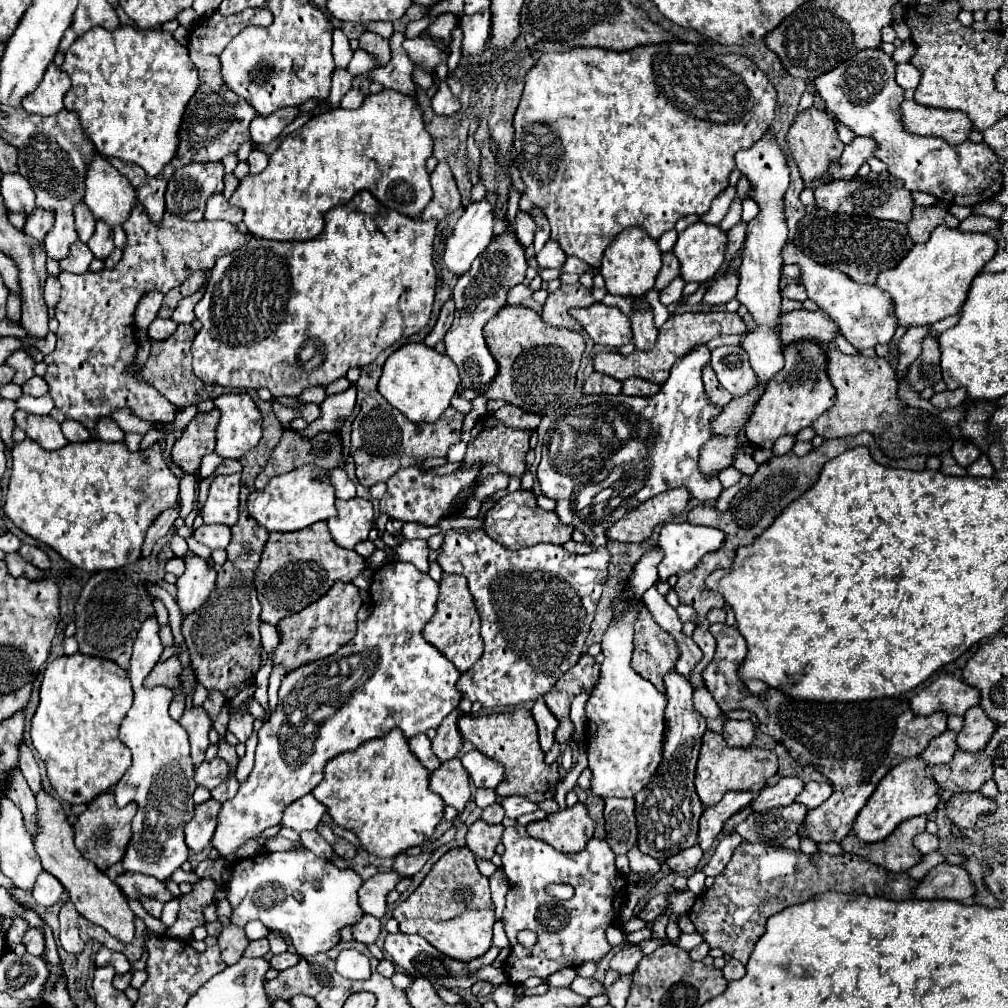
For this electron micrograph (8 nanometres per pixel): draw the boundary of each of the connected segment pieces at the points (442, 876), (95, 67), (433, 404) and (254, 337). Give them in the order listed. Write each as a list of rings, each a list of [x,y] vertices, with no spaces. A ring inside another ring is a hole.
[[[468,847],[450,849],[430,869],[420,887],[402,901],[394,911],[402,933],[416,933],[434,945],[446,957],[456,961],[472,961],[492,947],[494,903],[490,899],[488,879],[478,871]]]
[[[130,25],[118,27],[114,31],[92,27],[70,45],[64,55],[62,71],[68,73],[72,81],[72,89],[64,97],[64,107],[78,113],[98,153],[136,163],[152,177],[158,175],[176,153],[176,129],[180,127],[180,117],[184,115],[184,107],[192,93],[196,93],[200,85],[198,69],[192,63],[188,49],[180,45],[170,31],[144,31]]]
[[[406,343],[386,359],[378,381],[378,391],[410,421],[434,423],[450,407],[450,399],[458,391],[458,385],[458,369],[446,353],[438,353],[424,343]]]
[[[360,191],[354,195],[344,207],[332,209],[326,213],[326,227],[324,231],[312,239],[312,241],[268,241],[268,239],[256,239],[232,253],[220,257],[216,261],[210,283],[206,285],[204,297],[196,305],[196,317],[202,321],[200,333],[194,337],[192,343],[192,369],[198,379],[202,379],[206,385],[222,385],[232,389],[260,389],[266,387],[274,397],[292,395],[298,397],[302,391],[310,387],[328,387],[332,381],[346,377],[348,369],[352,367],[364,367],[370,365],[380,351],[396,343],[400,337],[410,337],[418,331],[422,331],[432,313],[432,301],[434,301],[434,289],[436,289],[436,269],[432,265],[432,241],[436,237],[436,221],[418,221],[408,215],[402,215],[398,211],[392,211],[384,207],[370,191]]]

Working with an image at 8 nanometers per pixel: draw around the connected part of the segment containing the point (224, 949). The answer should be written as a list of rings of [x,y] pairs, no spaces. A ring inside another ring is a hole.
[[[226,925],[218,937],[218,947],[226,965],[234,965],[242,957],[246,945],[248,939],[244,935],[244,929],[236,925]]]

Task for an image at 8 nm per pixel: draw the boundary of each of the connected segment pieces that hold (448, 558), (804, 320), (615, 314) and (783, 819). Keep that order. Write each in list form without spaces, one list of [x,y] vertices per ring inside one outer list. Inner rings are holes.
[[[474,529],[468,535],[446,531],[442,543],[442,555],[438,563],[446,573],[458,573],[468,579],[470,593],[474,595],[476,609],[482,619],[484,653],[476,665],[460,675],[456,689],[468,701],[480,701],[482,707],[512,707],[526,701],[544,697],[554,683],[578,663],[590,623],[594,619],[596,603],[602,593],[602,585],[608,575],[610,555],[606,549],[594,549],[588,555],[572,555],[562,545],[540,543],[524,547],[520,551],[504,549],[500,543],[490,539],[484,529]]]
[[[790,311],[778,317],[778,335],[782,343],[792,343],[796,339],[818,339],[822,343],[830,343],[838,333],[836,323],[818,311]]]
[[[598,303],[586,309],[572,309],[572,317],[582,323],[594,343],[622,347],[632,341],[630,319],[616,307]]]
[[[792,803],[788,807],[776,807],[760,813],[752,813],[746,821],[736,825],[736,833],[750,843],[762,843],[780,847],[790,835],[798,833],[808,813],[806,805]]]

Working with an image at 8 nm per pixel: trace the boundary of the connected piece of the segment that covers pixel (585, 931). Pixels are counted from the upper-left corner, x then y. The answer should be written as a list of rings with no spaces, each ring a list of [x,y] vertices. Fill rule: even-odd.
[[[516,827],[504,829],[502,843],[506,847],[502,853],[502,869],[510,881],[502,917],[504,931],[512,945],[512,953],[504,965],[508,979],[512,983],[522,983],[534,975],[546,979],[562,967],[578,967],[586,961],[598,963],[612,949],[604,931],[616,923],[626,893],[626,879],[622,873],[618,875],[608,843],[590,839],[588,847],[580,853],[560,853],[544,841],[520,837]],[[550,883],[568,883],[576,893],[568,901],[554,899],[544,889]],[[522,929],[530,929],[538,935],[538,943],[532,949],[516,941],[516,933]]]

